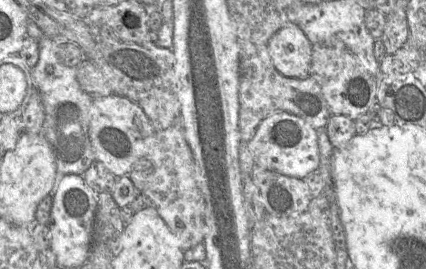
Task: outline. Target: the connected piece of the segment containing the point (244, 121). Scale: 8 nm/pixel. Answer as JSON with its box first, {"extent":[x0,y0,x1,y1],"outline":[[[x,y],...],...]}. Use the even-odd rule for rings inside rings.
{"extent":[239,40,332,144],"outline":[[[239,40],[239,131],[243,144],[253,137],[260,122],[268,115],[286,111],[303,118],[316,130],[324,130],[332,116],[321,87],[310,75],[291,78],[280,74],[274,67],[267,44]]]}

